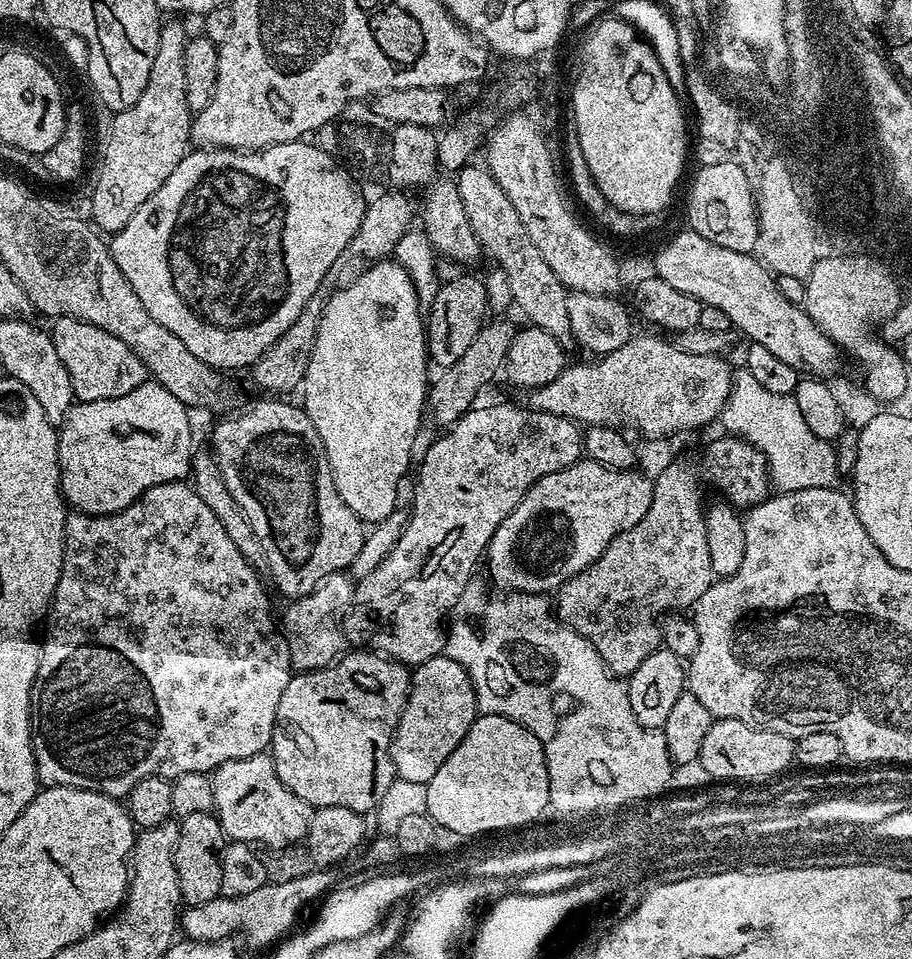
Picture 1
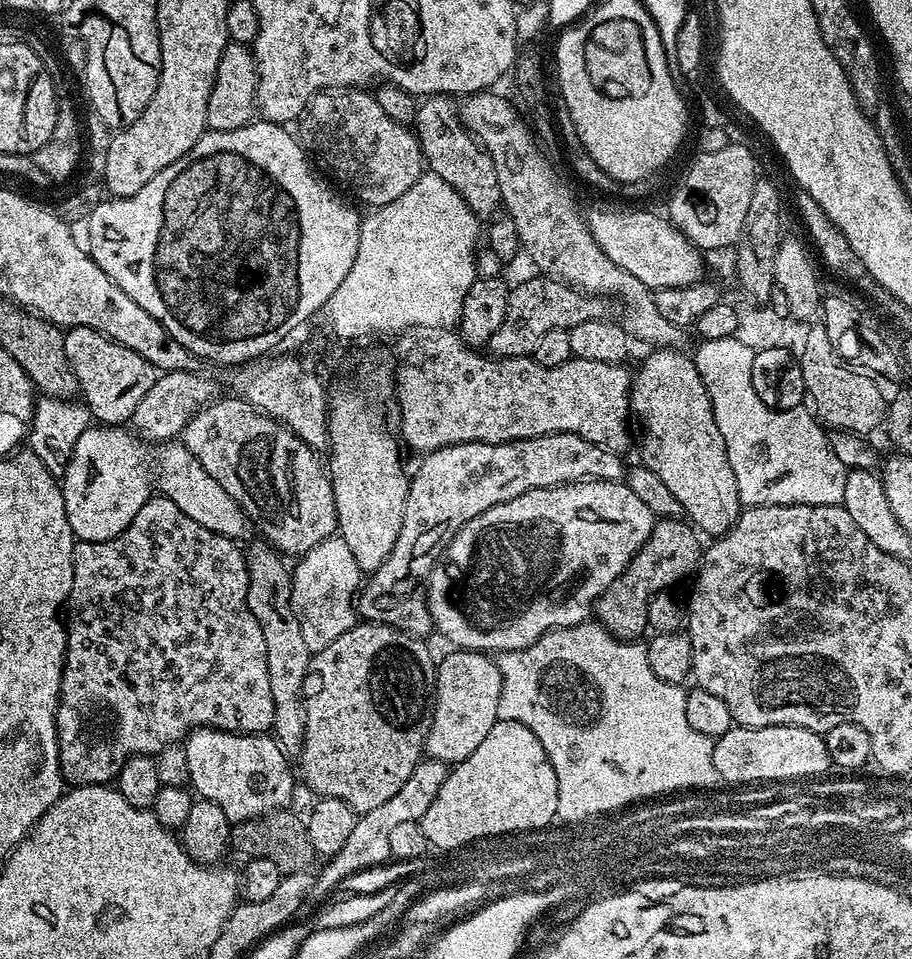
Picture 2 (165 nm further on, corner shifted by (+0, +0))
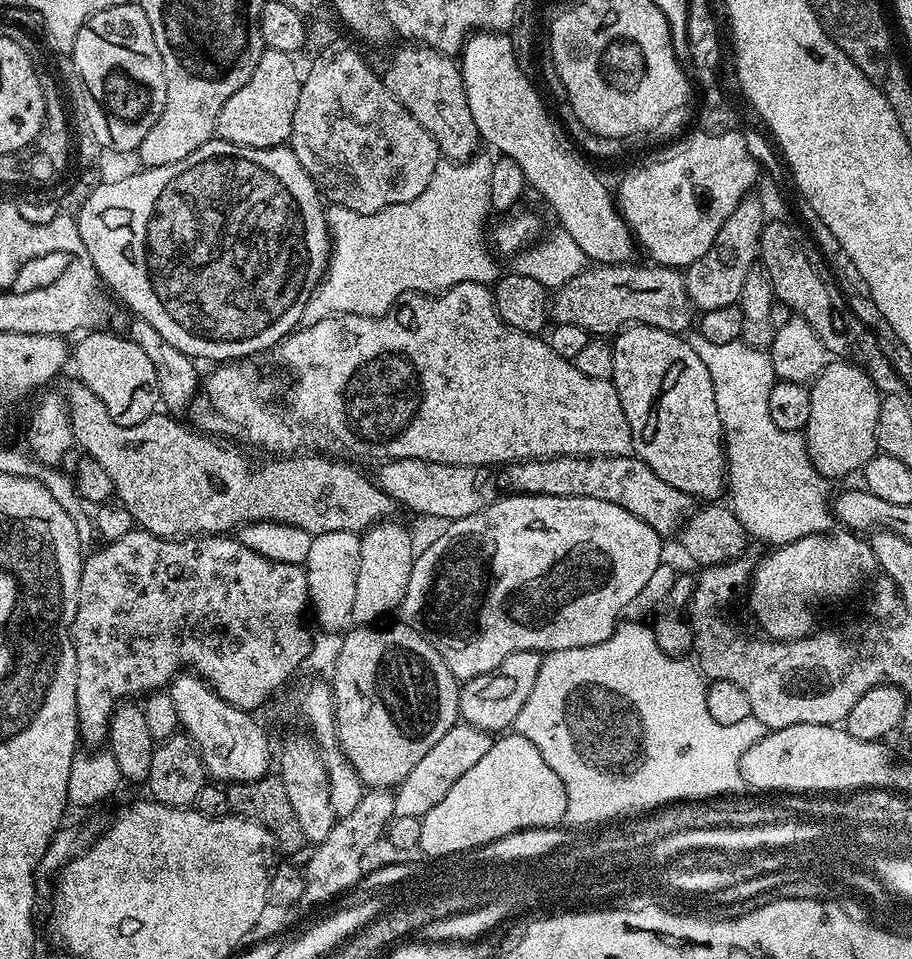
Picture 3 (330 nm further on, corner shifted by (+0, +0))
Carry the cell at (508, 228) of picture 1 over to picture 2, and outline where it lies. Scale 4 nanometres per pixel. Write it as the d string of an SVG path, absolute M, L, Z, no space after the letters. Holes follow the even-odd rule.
M447 95L429 96L417 103L414 131L416 139L420 141L420 153L424 155L427 171L450 182L450 186L454 186L454 190L462 194L466 206L470 206L473 214L488 218L501 207L494 162L490 154L484 151L480 141L460 121L457 105Z

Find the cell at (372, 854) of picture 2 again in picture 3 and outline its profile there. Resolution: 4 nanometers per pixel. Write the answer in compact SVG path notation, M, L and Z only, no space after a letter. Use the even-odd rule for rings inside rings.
M457 722L450 730L446 730L446 734L438 738L436 745L415 764L414 770L410 770L410 774L406 774L406 778L395 789L396 816L423 818L427 812L434 810L434 806L438 806L438 802L446 798L450 786L454 786L454 782L458 782L458 778L462 778L462 774L466 774L470 766L475 766L486 755L492 741L493 737L489 733L472 724Z

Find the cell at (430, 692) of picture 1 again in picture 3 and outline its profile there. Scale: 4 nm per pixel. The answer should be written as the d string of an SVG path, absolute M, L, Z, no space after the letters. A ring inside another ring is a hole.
M539 652L510 654L510 658L503 660L492 672L463 681L460 684L460 720L489 734L511 729L518 718L518 710L526 706L526 698L530 698L530 690L534 690L541 659Z

